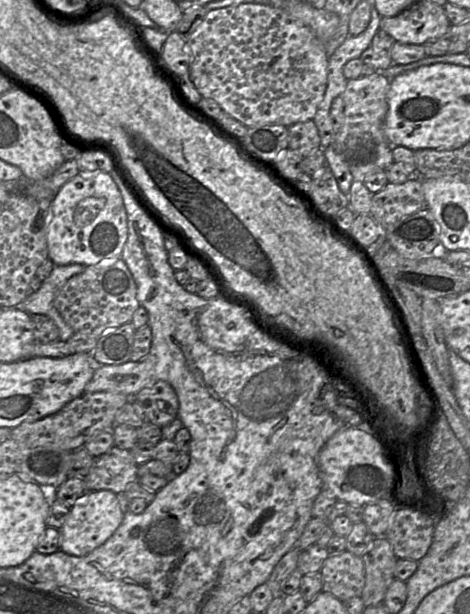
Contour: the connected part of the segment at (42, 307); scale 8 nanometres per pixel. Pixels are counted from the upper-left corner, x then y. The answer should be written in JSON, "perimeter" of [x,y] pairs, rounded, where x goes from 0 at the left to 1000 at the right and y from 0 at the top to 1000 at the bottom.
{"perimeter":[[[174,430],[115,432],[106,448],[89,458],[85,469],[62,479],[43,495],[43,502],[64,513],[102,515],[119,528],[126,537],[126,552],[145,555],[157,544],[157,537],[138,524],[119,500],[115,487],[123,474],[145,454],[181,440]]]}

